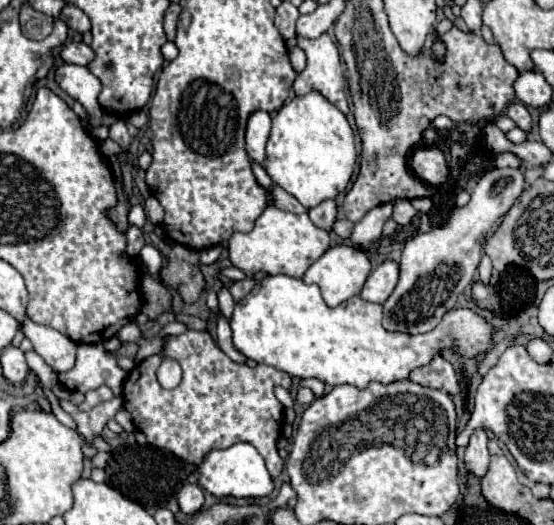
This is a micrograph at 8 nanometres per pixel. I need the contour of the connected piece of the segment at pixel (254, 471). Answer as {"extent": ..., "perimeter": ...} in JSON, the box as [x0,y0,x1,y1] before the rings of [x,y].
{"extent":[198,442,274,498],"perimeter":[[[246,442],[234,444],[226,450],[212,450],[204,462],[198,466],[198,484],[222,498],[222,496],[234,496],[234,498],[260,498],[260,496],[270,496],[274,490],[274,478],[270,476],[264,458],[260,456],[260,452]]]}

